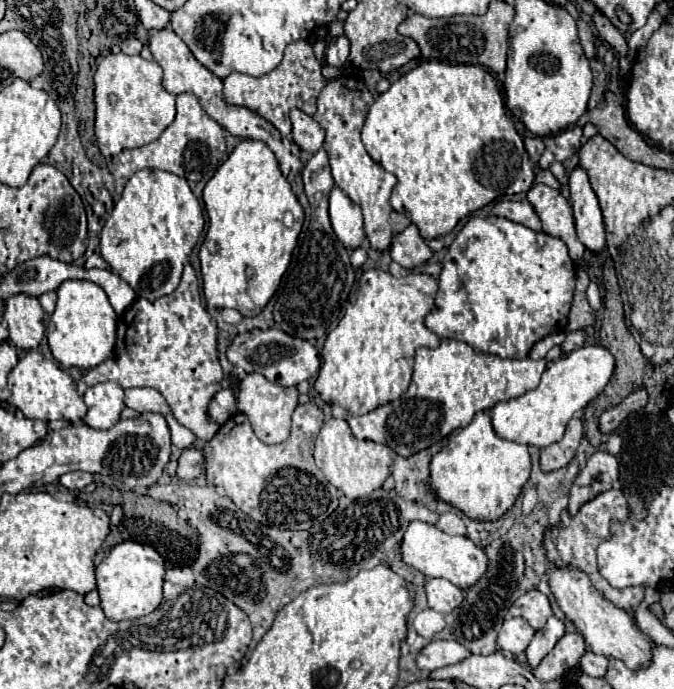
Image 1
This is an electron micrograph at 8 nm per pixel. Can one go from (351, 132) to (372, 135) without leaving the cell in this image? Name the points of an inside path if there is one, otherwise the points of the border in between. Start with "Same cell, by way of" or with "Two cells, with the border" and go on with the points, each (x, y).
Two cells, with the border (375, 96), (375, 102), (369, 109), (369, 114), (361, 131), (361, 139), (367, 153), (388, 172)

